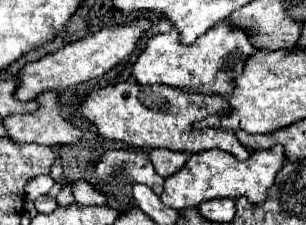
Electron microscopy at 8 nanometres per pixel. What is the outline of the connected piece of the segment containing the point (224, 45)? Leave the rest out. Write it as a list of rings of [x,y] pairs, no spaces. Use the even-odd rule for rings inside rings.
[[[220,22],[212,26],[206,34],[196,38],[194,44],[182,46],[176,42],[176,30],[168,34],[156,34],[148,40],[146,50],[136,58],[132,66],[132,76],[140,86],[148,84],[166,84],[172,88],[184,88],[188,92],[200,94],[230,94],[234,90],[234,80],[242,72],[244,60],[254,54],[254,46],[248,40],[248,34],[234,30],[230,22]],[[224,78],[224,82],[216,82]]]

